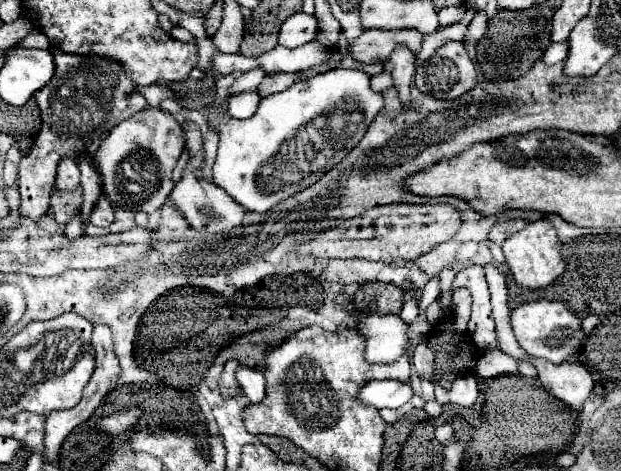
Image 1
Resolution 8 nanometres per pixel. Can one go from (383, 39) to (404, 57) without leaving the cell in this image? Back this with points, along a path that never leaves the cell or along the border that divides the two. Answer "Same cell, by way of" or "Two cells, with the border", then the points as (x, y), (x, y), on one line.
Two cells, with the border (385, 61), (388, 60), (394, 48), (399, 45), (407, 46), (412, 52), (417, 53)

